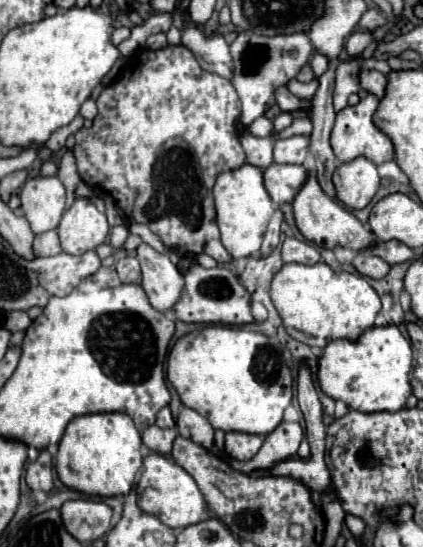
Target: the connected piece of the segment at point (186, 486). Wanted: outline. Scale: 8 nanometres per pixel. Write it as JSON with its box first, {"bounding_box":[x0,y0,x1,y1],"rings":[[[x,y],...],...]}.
{"bounding_box":[136,453,206,529],"rings":[[[152,453],[144,459],[144,471],[136,487],[138,493],[138,505],[144,513],[156,515],[164,525],[172,529],[184,529],[194,523],[202,521],[202,515],[206,511],[206,501],[196,485],[196,481],[170,457]]]}

